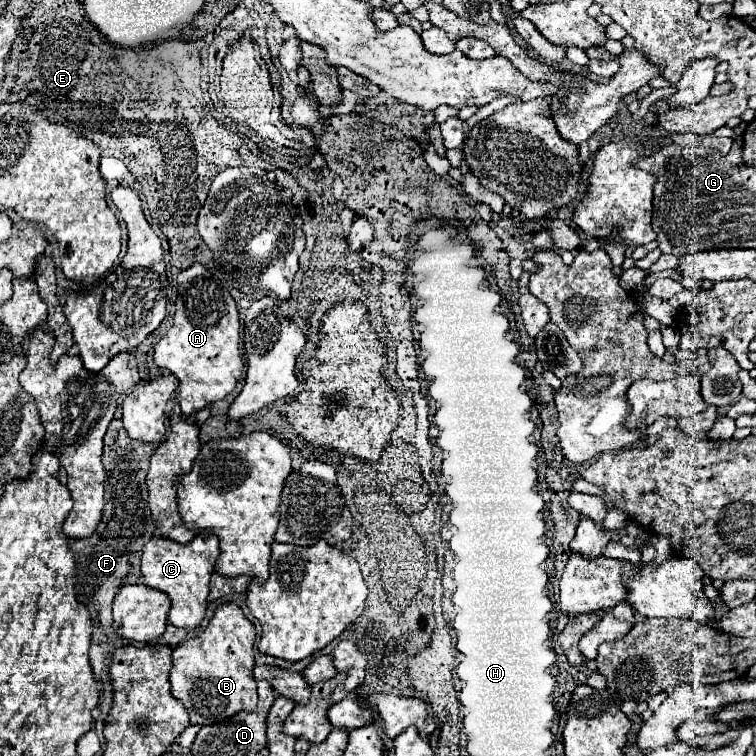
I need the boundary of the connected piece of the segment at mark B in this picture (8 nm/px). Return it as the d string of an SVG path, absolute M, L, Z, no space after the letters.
M239 605L217 607L207 629L173 649L171 657L171 695L183 701L191 715L191 725L213 725L239 711L255 711L257 681L253 679L255 625L243 615Z

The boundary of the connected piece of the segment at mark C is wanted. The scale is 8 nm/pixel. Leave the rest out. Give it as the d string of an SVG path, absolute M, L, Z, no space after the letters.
M199 533L187 545L179 545L171 539L151 537L147 547L143 549L141 575L145 585L157 591L163 591L171 599L169 623L183 629L195 629L205 619L207 595L209 595L209 579L213 573L213 565L219 557L219 541L213 533Z

